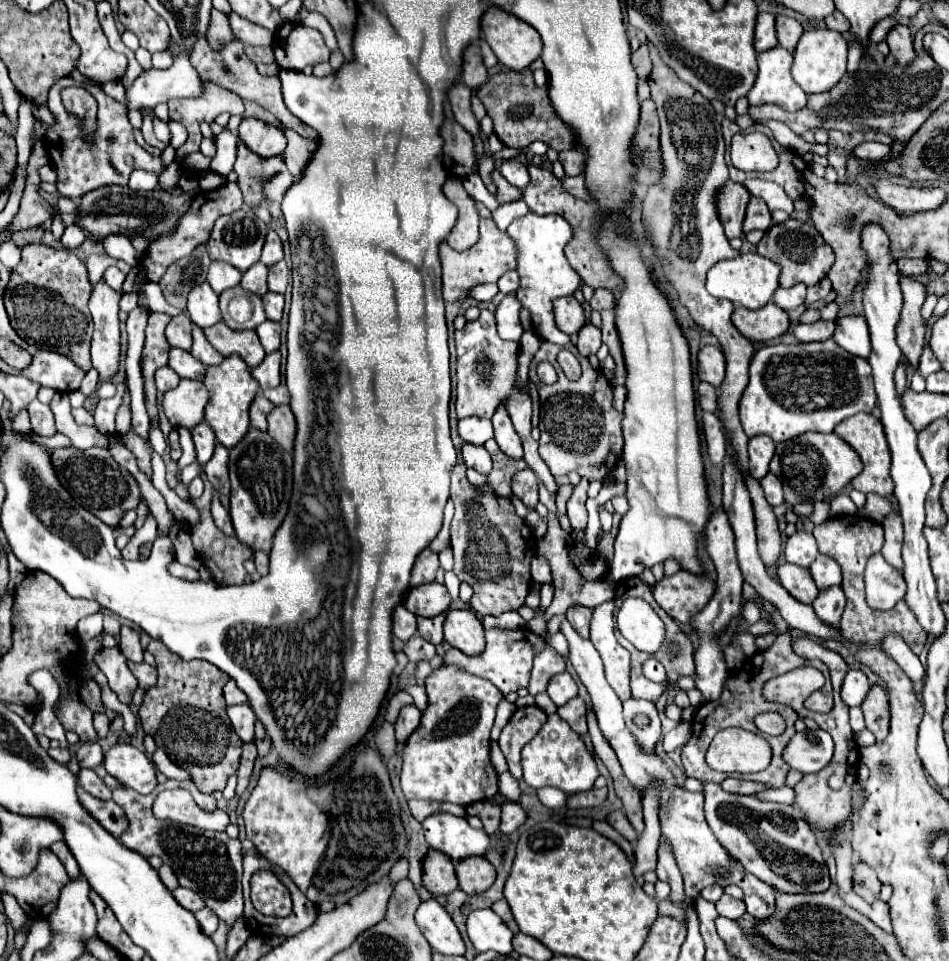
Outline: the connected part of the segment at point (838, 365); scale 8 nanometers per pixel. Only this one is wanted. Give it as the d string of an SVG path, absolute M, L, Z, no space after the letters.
M833 339L821 343L797 343L797 345L765 345L761 347L749 371L749 385L739 401L739 417L747 437L769 435L773 441L785 441L805 431L831 433L839 421L855 413L871 413L877 405L871 367L867 359L843 351Z

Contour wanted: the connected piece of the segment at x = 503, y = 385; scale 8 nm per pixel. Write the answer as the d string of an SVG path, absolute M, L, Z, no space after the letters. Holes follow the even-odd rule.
M481 309L479 319L469 321L461 331L455 331L455 345L457 345L457 401L455 411L459 419L471 417L473 411L477 417L491 419L497 407L507 407L507 413L521 437L523 459L537 473L538 479L545 483L545 487L555 493L557 483L549 473L547 465L537 453L537 441L531 437L531 393L529 387L517 387L517 357L519 345L515 341L503 341L495 329L495 315L487 309ZM473 373L477 373L477 385L473 387Z

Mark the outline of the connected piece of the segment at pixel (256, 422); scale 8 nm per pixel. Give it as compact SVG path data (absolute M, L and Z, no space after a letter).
M257 395L255 401L251 403L251 409L249 409L249 415L251 415L251 425L265 431L267 429L267 413L273 409L273 403L269 403L269 399L265 399L263 395Z

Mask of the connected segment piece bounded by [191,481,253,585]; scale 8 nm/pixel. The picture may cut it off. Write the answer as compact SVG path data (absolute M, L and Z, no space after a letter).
M207 481L207 489L205 489L205 493L203 493L199 499L193 501L193 503L197 505L199 513L201 513L201 523L195 525L195 527L191 529L191 539L193 539L193 545L195 545L197 553L201 555L203 563L211 569L213 579L215 579L219 585L241 585L241 583L245 581L245 575L247 575L247 571L245 571L245 567L243 567L243 561L253 557L253 549L247 547L245 543L241 545L237 537L221 535L221 531L217 529L217 525L213 523L213 517L211 517L211 501L213 501L213 493L215 493L215 489L213 489L213 485Z

